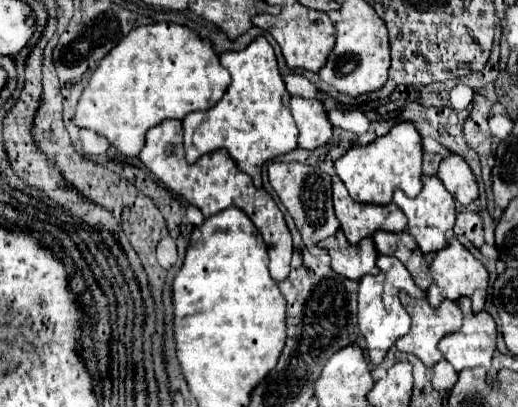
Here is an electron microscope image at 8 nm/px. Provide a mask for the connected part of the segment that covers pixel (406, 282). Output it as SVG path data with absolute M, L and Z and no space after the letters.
M378 256L378 268L380 268L380 272L376 276L368 274L360 280L360 292L358 292L358 326L368 342L368 356L374 366L378 366L384 360L386 352L394 346L394 342L398 338L402 338L410 332L410 316L398 300L400 290L406 290L413 298L427 299L427 291L420 290L414 284L410 272L398 258Z

